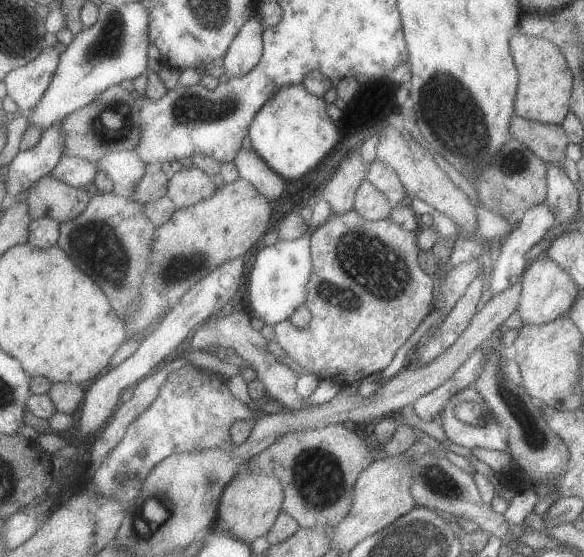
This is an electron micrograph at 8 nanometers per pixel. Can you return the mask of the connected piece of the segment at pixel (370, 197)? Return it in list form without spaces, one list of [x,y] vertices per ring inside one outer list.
[[[367,179],[360,182],[359,189],[355,191],[354,211],[367,220],[388,218],[390,210],[394,207],[387,197],[376,189]]]

